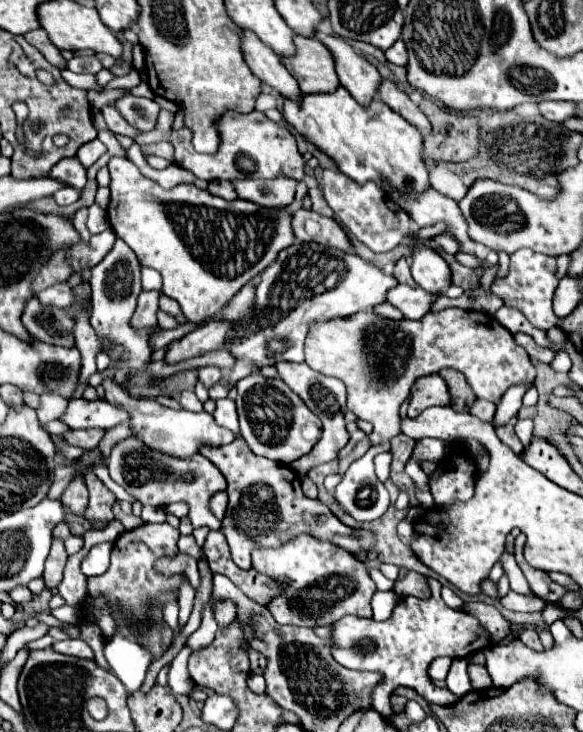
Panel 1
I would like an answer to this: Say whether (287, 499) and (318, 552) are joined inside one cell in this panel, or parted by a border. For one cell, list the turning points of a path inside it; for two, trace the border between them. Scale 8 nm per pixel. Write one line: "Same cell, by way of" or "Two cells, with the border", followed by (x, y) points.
Two cells, with the border (282, 545), (296, 539), (299, 535), (307, 534), (324, 542), (337, 544), (346, 551)

